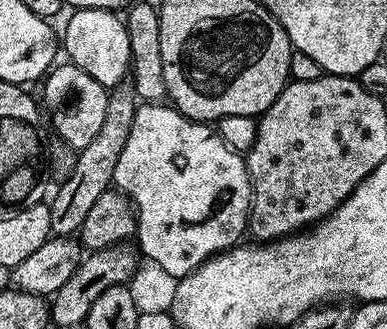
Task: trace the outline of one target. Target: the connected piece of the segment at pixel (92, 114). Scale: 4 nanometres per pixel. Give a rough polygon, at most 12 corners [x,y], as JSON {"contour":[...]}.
{"contour":[[69,62],[40,100],[57,139],[81,150],[100,134],[110,93]]}

